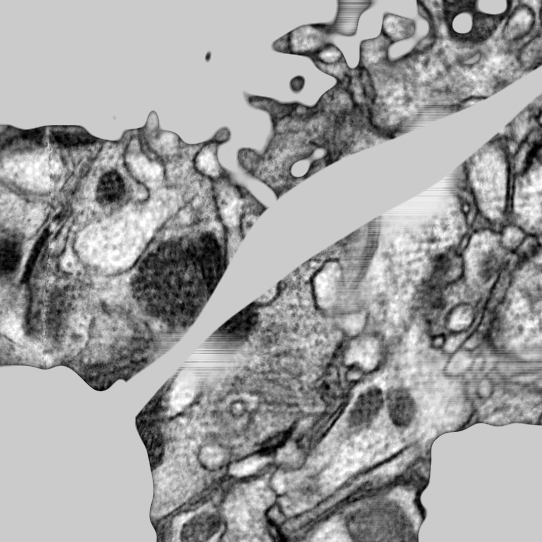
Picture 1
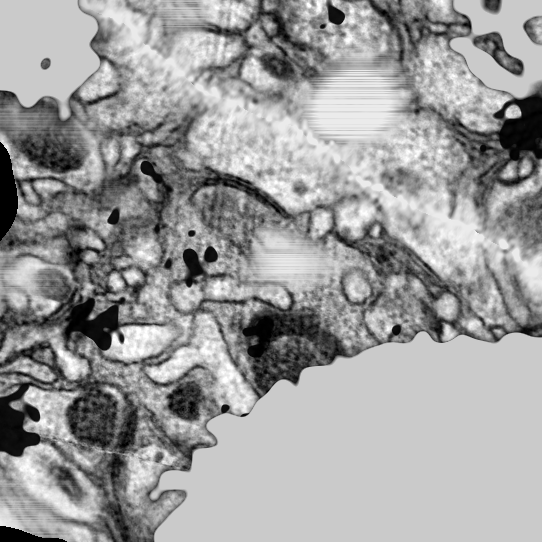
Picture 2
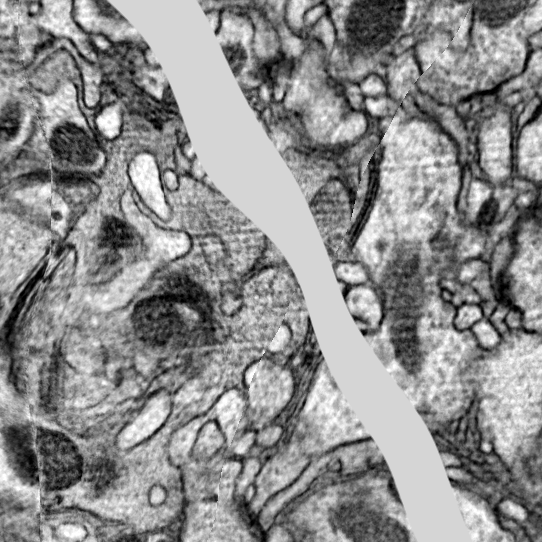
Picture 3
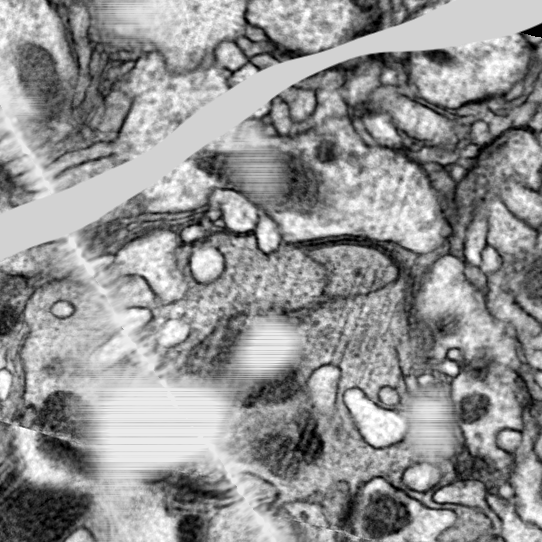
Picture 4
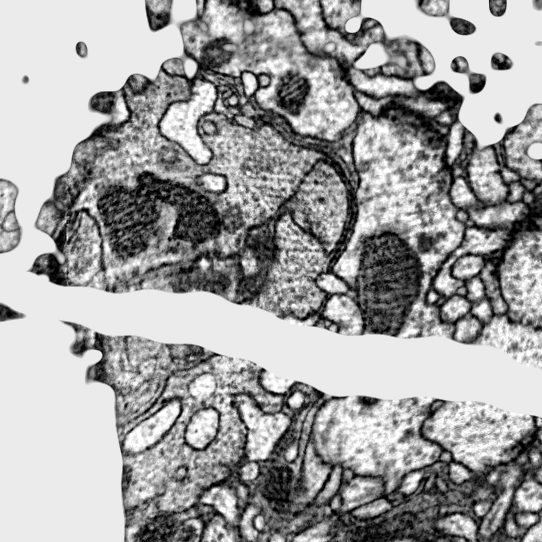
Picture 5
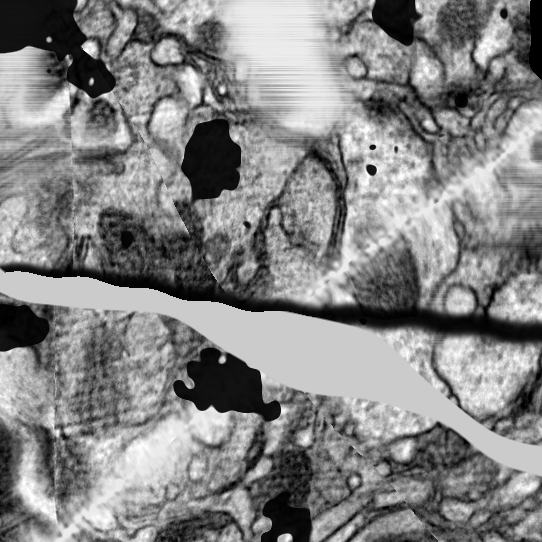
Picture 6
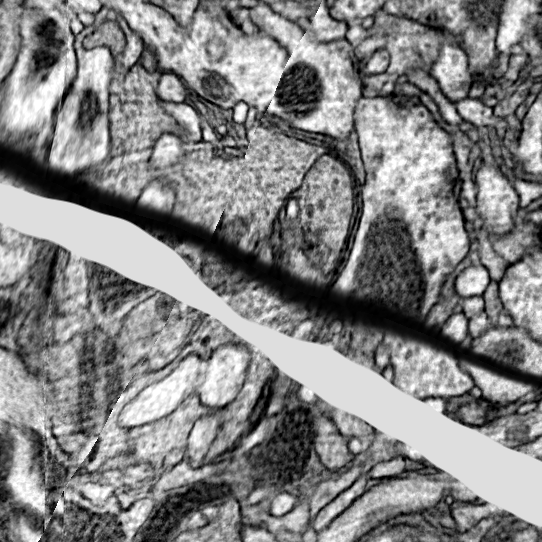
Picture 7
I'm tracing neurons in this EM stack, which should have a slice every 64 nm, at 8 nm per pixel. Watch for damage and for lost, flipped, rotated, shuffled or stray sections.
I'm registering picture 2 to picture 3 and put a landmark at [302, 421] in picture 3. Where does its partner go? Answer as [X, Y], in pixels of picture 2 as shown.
[443, 268]

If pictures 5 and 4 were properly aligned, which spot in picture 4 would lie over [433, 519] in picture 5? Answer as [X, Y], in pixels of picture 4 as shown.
[82, 45]

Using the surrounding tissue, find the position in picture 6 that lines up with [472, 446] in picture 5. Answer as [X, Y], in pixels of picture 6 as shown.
[476, 395]

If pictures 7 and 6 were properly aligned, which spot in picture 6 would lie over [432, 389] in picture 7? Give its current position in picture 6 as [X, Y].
[399, 430]

